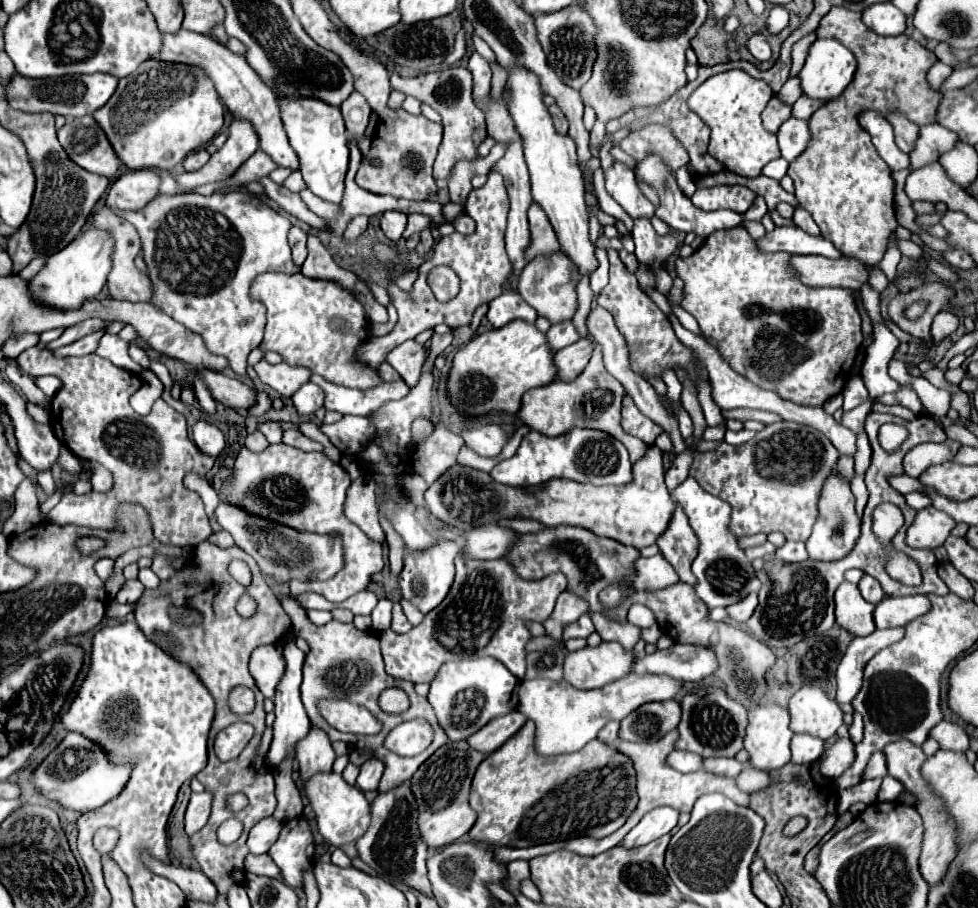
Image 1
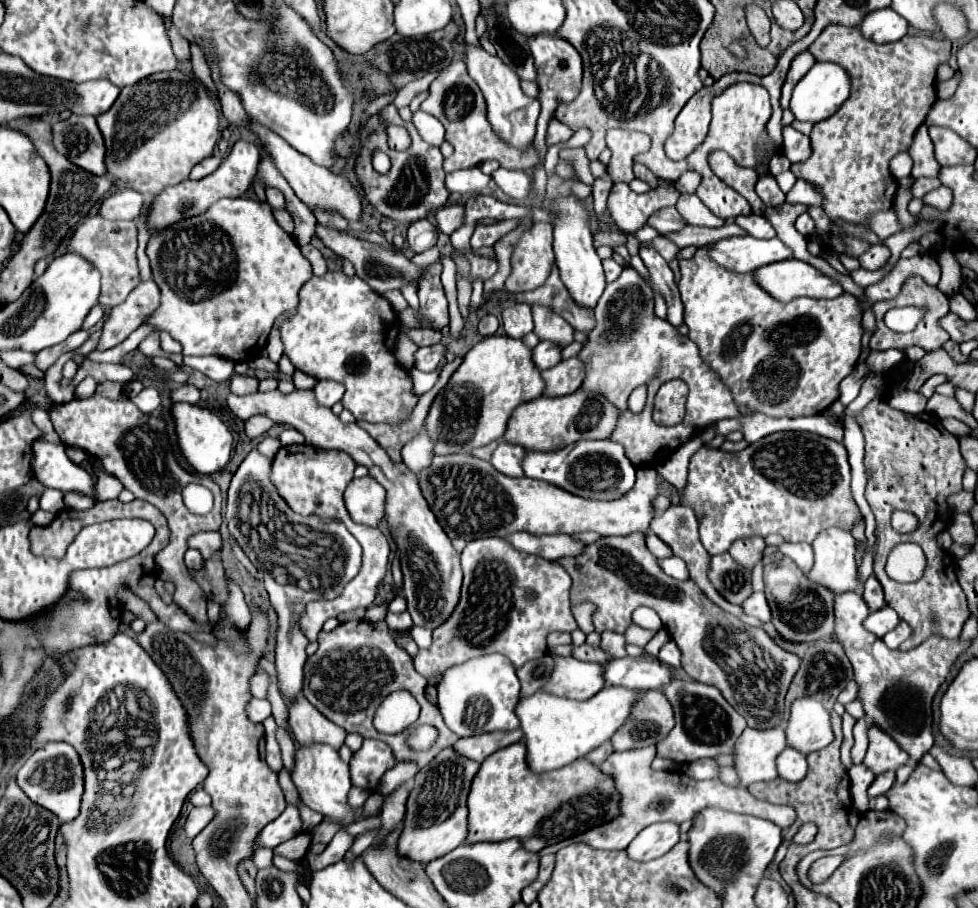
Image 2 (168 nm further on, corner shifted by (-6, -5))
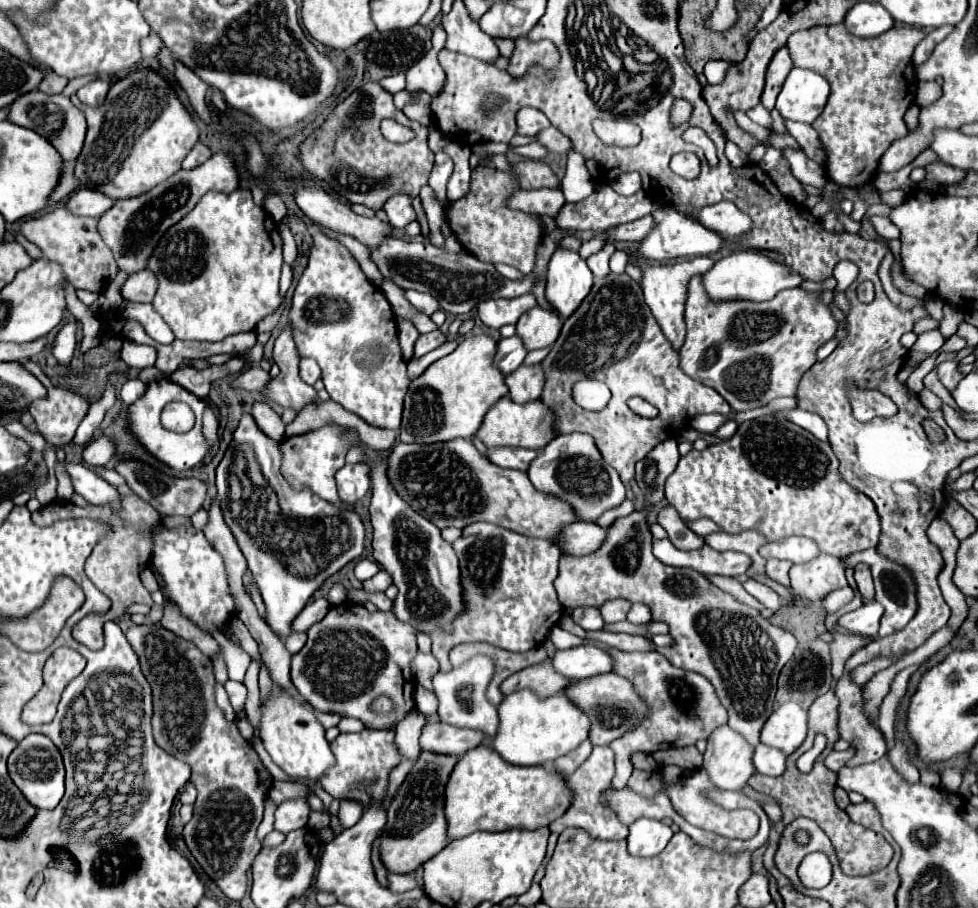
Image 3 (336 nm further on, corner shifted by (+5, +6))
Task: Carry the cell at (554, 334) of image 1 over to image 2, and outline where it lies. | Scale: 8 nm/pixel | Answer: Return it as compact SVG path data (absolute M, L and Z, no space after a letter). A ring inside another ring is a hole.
M540 342L536 348L534 348L534 362L540 370L546 370L546 368L552 368L556 366L558 362L562 360L562 348L560 346L552 346L552 342Z

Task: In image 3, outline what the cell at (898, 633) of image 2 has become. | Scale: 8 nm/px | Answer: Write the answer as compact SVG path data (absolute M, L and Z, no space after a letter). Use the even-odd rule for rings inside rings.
M877 547L869 549L869 567L873 573L873 581L875 581L875 601L883 605L885 613L881 617L881 627L879 627L879 637L891 635L895 631L901 631L917 613L917 595L915 595L915 587L913 587L913 575L909 575L909 571L905 571L905 567L901 567L901 563L893 563L891 559L885 559L885 555L881 555L877 551Z

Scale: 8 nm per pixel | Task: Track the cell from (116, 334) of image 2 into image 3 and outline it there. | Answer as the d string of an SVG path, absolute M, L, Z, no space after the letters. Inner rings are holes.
M149 269L131 275L123 285L125 301L135 301L135 303L151 303L155 291L157 291L157 277Z

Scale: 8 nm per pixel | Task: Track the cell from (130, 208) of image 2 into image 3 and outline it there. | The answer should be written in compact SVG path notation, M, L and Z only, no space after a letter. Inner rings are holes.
M77 189L69 201L65 203L65 207L69 207L69 211L73 211L73 215L81 215L81 217L101 217L115 201L101 195L99 191L91 191L91 189Z

